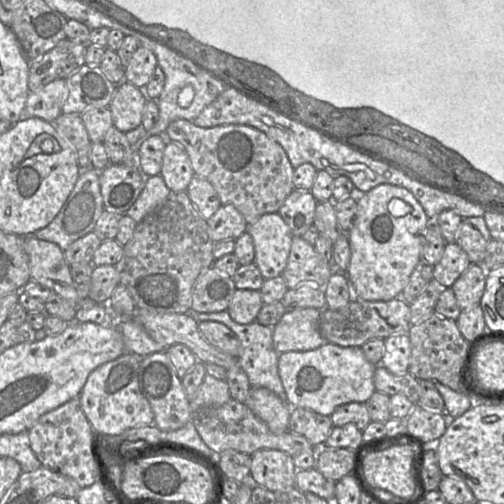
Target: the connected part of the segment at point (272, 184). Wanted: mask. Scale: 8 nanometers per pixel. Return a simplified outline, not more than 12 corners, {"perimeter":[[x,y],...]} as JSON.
{"perimeter":[[179,119],[164,136],[248,225],[295,189],[254,127]]}

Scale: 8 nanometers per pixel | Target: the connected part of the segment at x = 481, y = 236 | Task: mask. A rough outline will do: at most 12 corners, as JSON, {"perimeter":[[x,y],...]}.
{"perimeter":[[466,217],[455,243],[482,265],[491,239],[483,217]]}

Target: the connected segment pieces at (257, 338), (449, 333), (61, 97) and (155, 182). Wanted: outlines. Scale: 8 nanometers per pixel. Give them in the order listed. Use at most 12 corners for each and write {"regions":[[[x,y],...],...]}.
{"regions":[[[227,311],[188,312],[227,326],[240,341],[238,365],[252,387],[286,400],[273,327],[238,324]],[[432,313],[413,324],[408,373],[463,392],[468,340]],[[66,79],[30,92],[22,120],[54,123],[62,114]],[[160,175],[147,177],[125,215],[138,224],[171,193]]]}

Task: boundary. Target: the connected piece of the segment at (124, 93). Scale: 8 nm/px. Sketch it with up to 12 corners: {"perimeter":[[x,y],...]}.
{"perimeter":[[117,85],[109,106],[114,127],[142,125],[145,88]]}

